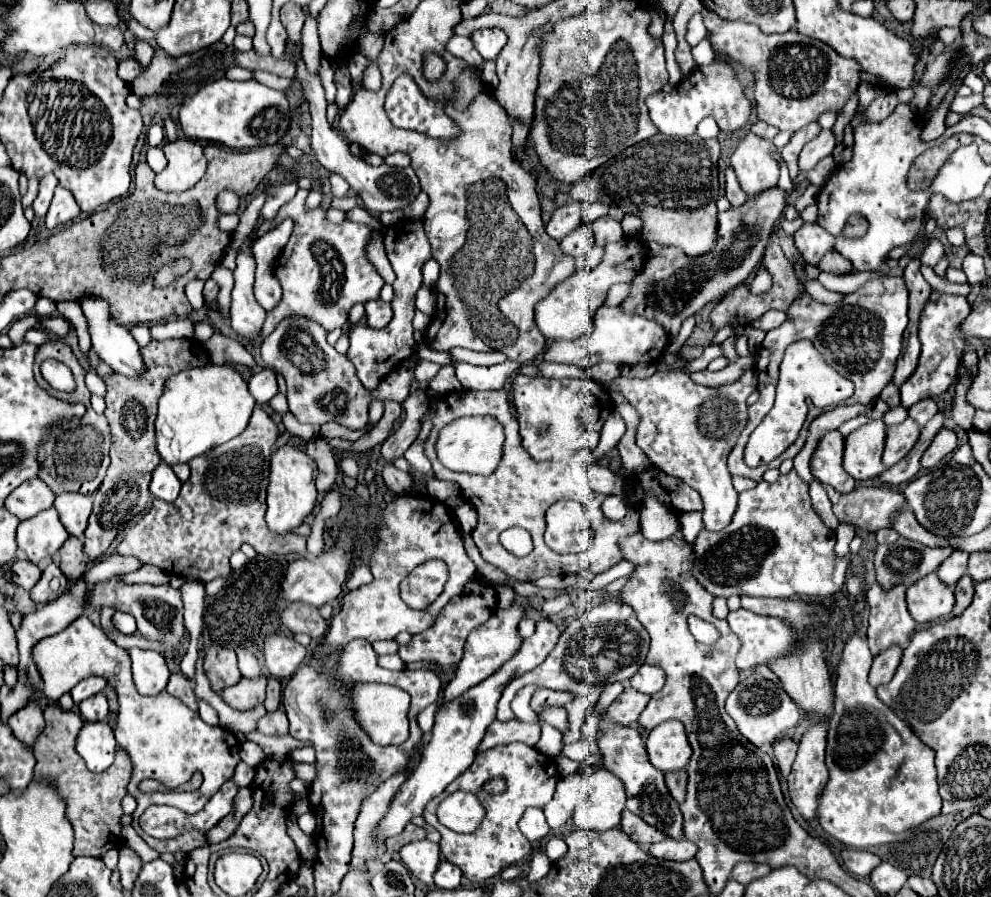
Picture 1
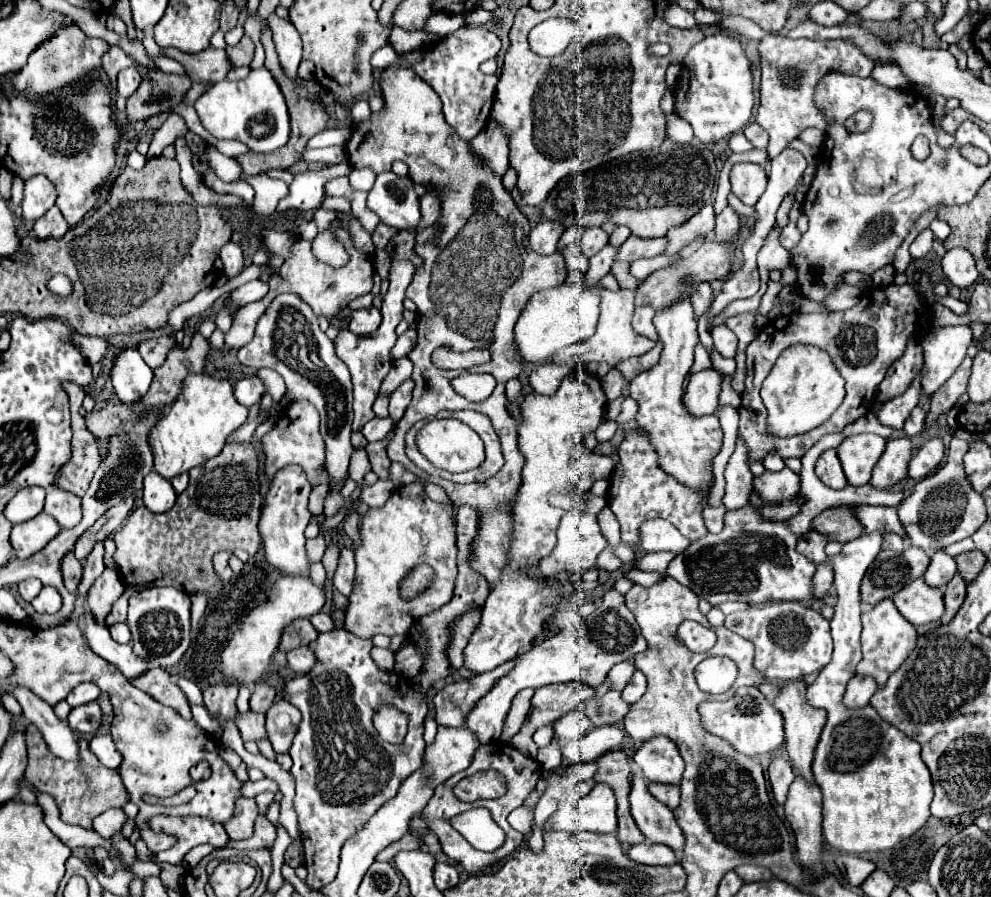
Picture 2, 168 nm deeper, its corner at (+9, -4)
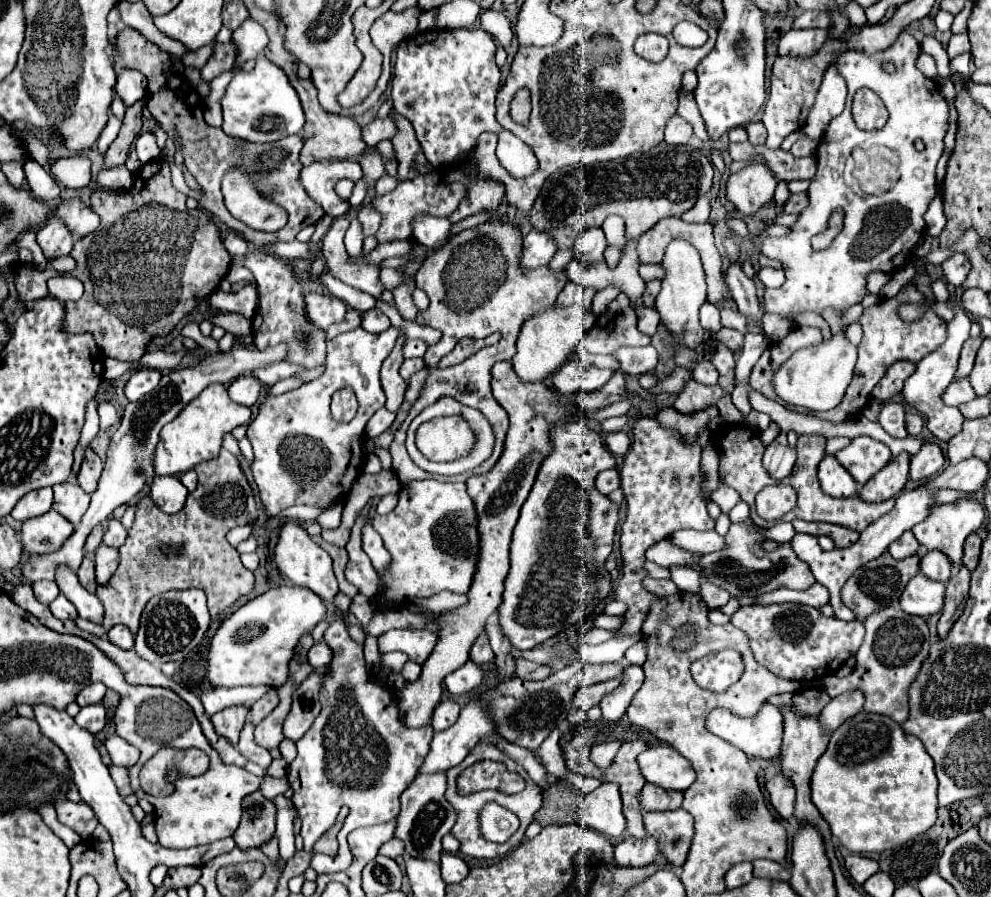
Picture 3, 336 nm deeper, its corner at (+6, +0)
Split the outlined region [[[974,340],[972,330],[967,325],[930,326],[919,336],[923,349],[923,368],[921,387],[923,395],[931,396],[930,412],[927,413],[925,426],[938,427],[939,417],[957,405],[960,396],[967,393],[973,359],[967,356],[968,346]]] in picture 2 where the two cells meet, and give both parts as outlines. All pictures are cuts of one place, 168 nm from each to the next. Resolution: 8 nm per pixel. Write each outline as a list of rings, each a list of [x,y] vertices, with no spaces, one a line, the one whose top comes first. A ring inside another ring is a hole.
[[[967,325],[930,326],[919,336],[923,349],[921,387],[923,395],[933,395],[955,373],[967,357],[968,346],[974,340]]]
[[[967,356],[960,363],[955,373],[948,378],[948,381],[931,395],[932,404],[925,420],[927,428],[938,427],[939,417],[948,412],[951,407],[957,405],[960,396],[967,393],[972,364],[973,359]]]

